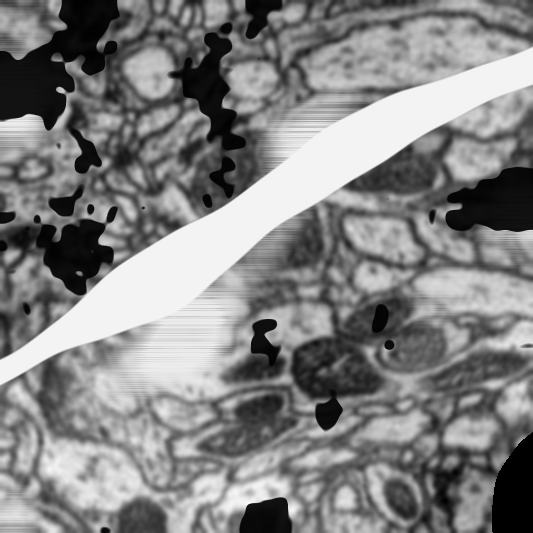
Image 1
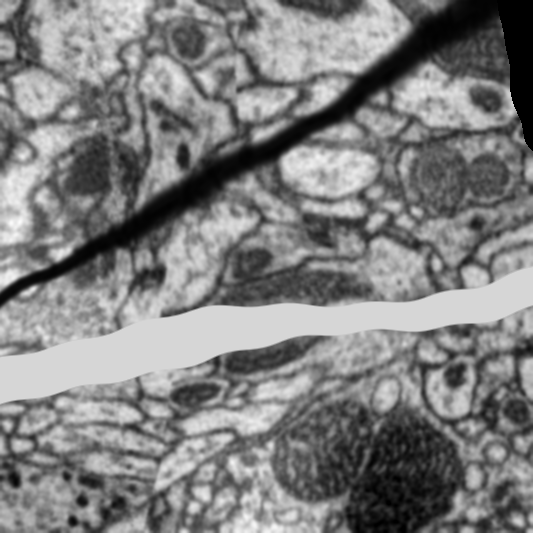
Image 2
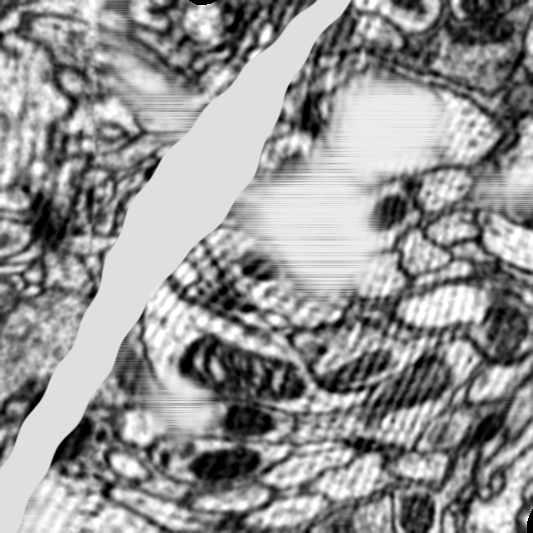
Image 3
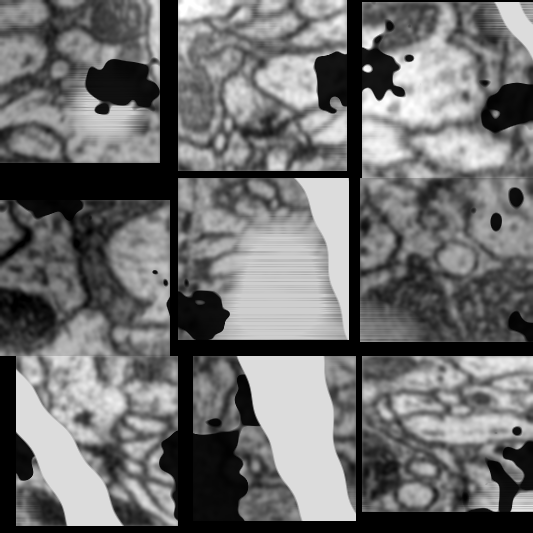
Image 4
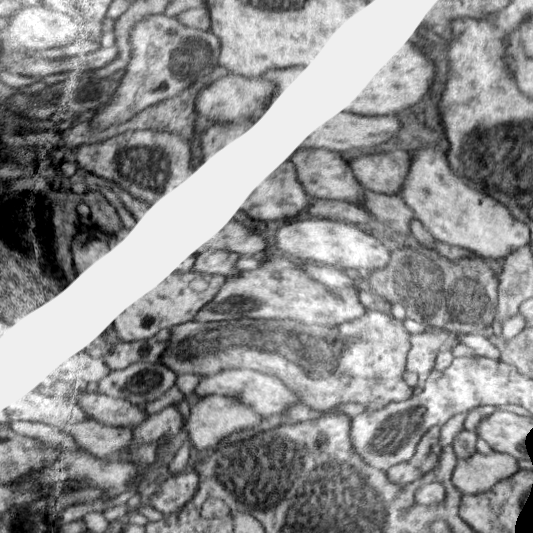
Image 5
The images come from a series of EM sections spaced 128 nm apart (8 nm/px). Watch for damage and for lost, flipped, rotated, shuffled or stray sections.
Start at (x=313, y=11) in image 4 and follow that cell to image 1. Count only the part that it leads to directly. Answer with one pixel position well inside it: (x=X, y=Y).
(x=444, y=242)

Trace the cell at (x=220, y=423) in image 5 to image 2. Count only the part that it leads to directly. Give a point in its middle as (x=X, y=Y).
(x=253, y=421)

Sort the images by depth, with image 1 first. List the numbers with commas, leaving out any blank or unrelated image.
1, 3, 5, 2, 4

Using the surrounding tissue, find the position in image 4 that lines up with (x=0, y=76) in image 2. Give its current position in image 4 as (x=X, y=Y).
(x=162, y=422)

